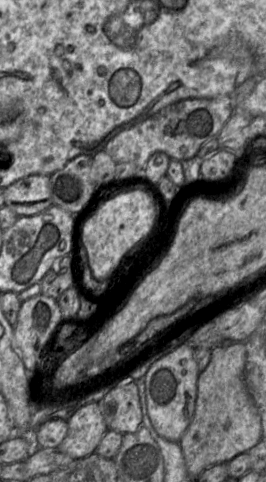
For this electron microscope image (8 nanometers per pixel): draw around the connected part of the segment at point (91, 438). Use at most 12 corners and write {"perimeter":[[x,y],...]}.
{"perimeter":[[97,402],[67,418],[57,450],[72,459],[94,453],[108,430]]}

